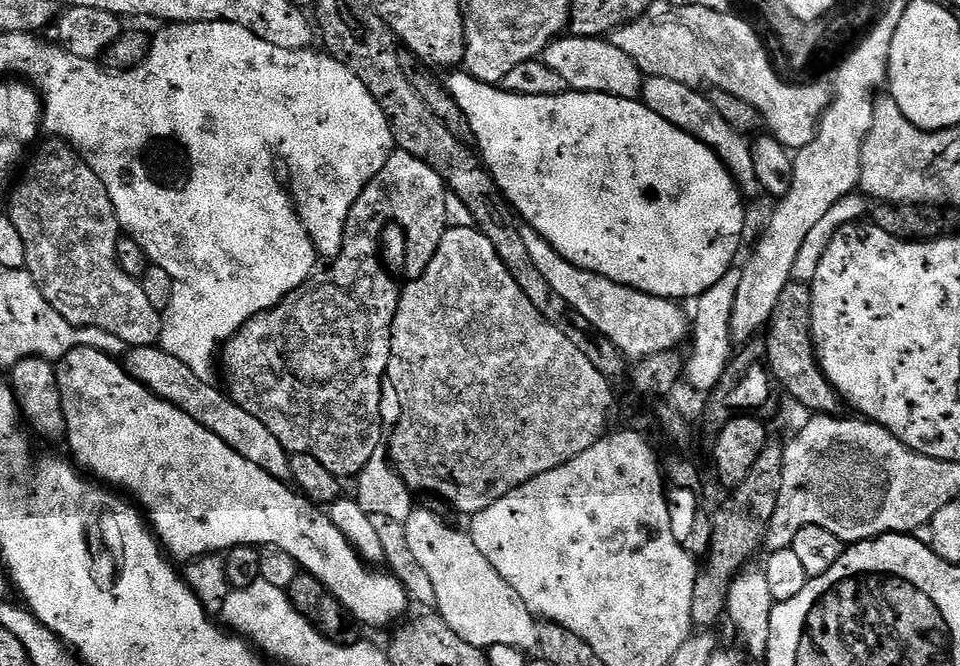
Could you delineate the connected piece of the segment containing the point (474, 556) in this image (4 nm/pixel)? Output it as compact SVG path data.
M420 507L411 512L403 526L411 554L433 583L438 615L460 635L461 641L485 650L495 644L519 650L537 647L537 617L490 566L467 531L447 528L430 509Z

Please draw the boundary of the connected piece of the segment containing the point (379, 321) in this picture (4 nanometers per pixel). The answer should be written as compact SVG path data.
M357 199L360 204L354 202L348 221L344 223L348 248L341 246L340 255L335 257L340 268L332 264L327 269L325 284L297 288L269 312L247 320L222 348L224 376L228 379L226 392L231 400L242 406L246 414L254 414L288 453L311 454L338 478L358 477L382 443L380 391L386 388L388 359L392 353L392 323L401 294L395 278L388 273L402 268L401 261L380 260L376 232L370 236L352 232L352 228L360 228L356 220L364 220L364 212L360 212L364 200Z

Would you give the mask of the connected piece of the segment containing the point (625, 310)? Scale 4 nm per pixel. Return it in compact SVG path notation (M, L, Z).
M529 241L528 249L535 269L549 288L578 314L582 314L582 318L586 318L589 329L614 342L624 356L633 361L655 358L659 352L672 352L675 344L689 339L690 316L680 309L683 307L679 303L660 300L656 296L622 286L605 276L582 270L544 241Z

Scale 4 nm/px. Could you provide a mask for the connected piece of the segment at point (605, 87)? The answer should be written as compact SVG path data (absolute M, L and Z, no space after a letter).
M564 35L553 39L545 47L542 53L542 61L546 67L565 79L571 91L605 92L611 96L629 98L637 95L642 84L642 73L629 56L622 54L622 50L618 50L611 42L602 38Z

